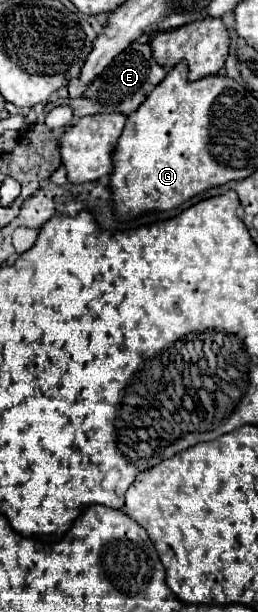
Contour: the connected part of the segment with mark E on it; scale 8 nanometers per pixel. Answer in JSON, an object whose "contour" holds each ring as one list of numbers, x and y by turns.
{"contour":[[131,43,123,55,119,55,109,69,105,69,105,73,101,73,101,77,97,77,97,81,93,81,93,85,89,85,89,89,85,89,83,97,79,99,69,99,65,101,71,109,73,109,73,121,79,121,79,115,97,115,97,113,131,113,135,111,141,101,145,101,147,93,157,87,161,83,161,79,165,77,165,69,155,61,153,57,153,49,149,43]]}

